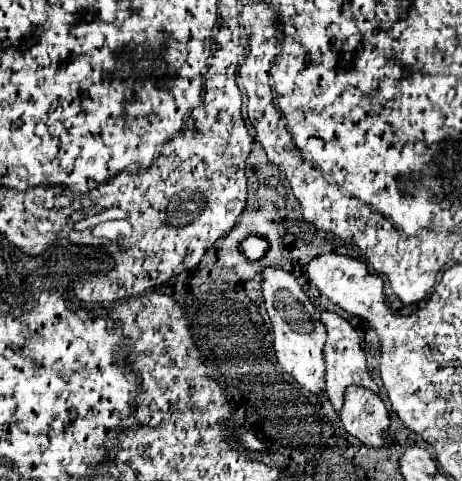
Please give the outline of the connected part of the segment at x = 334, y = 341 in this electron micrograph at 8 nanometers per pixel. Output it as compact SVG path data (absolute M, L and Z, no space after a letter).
M321 312L321 324L327 330L327 342L323 348L323 356L325 356L325 382L327 382L327 396L333 404L335 410L341 408L343 404L343 392L349 384L357 384L363 388L371 388L373 392L379 392L375 380L369 376L369 370L365 366L365 354L361 348L361 340L357 330L339 314L331 314L331 312Z

